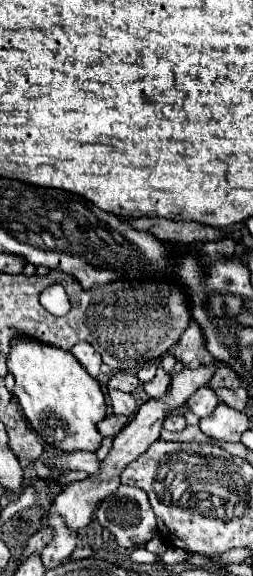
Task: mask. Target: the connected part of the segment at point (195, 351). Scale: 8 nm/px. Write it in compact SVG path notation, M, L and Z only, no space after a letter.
M191 321L187 331L183 331L179 343L173 349L177 361L181 361L185 367L199 367L199 365L211 365L215 359L213 355L205 349L203 333L201 327Z

